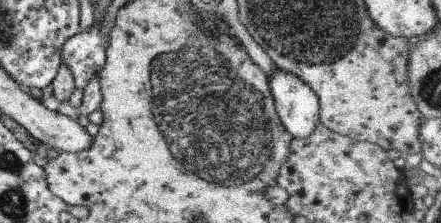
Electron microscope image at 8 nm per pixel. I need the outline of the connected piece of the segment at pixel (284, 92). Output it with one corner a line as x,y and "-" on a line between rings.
274,67
268,86
276,114
292,138
303,139
319,123
318,97
294,73

